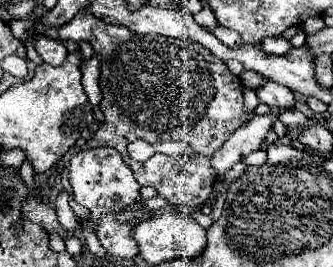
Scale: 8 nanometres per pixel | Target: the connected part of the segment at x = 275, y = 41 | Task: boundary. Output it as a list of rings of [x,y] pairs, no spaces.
[[[282,36],[280,38],[264,38],[262,50],[266,52],[266,56],[284,56],[286,52],[292,50],[292,44]]]

